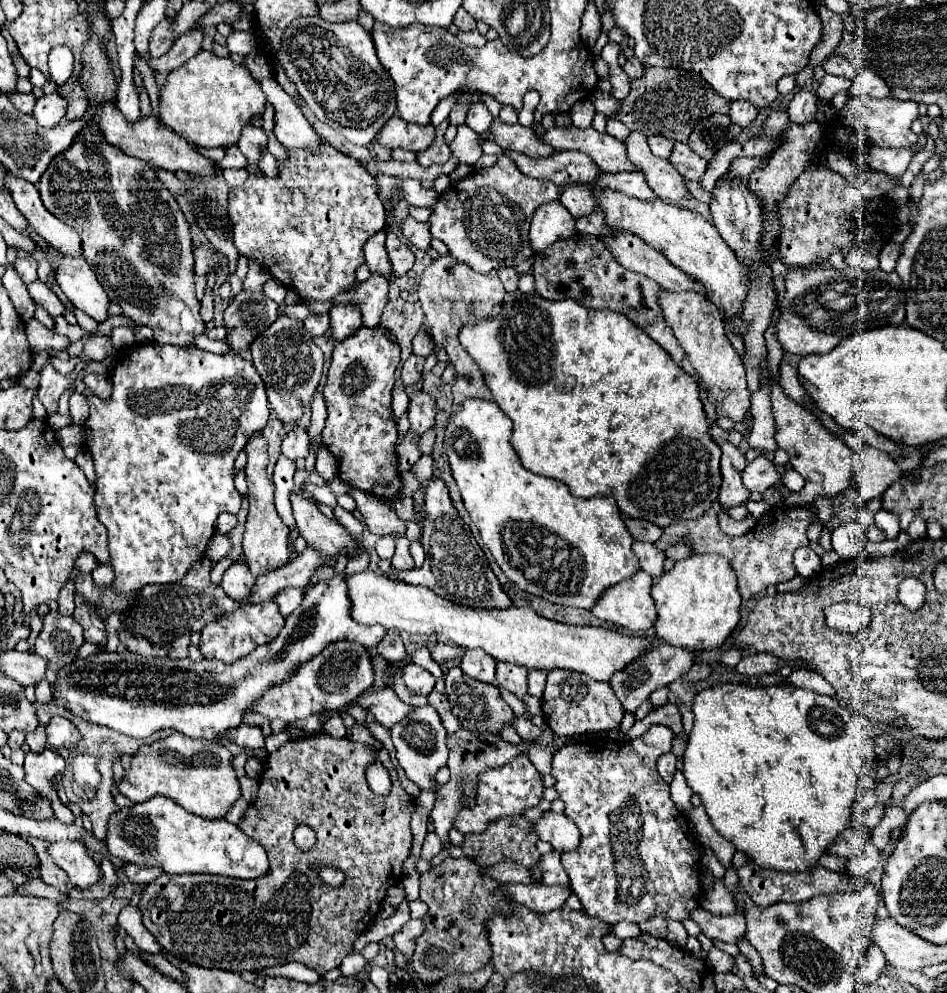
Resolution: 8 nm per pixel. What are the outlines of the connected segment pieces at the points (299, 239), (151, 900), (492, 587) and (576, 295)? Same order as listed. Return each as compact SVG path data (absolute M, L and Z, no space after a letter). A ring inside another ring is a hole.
M324 143L320 153L310 153L308 149L292 149L292 151L288 151L288 155L290 155L290 159L286 163L280 163L280 179L266 179L264 175L262 177L250 175L244 185L230 189L228 215L230 215L230 221L234 225L234 239L232 241L234 241L234 247L238 249L240 255L246 255L246 257L250 257L254 261L260 261L274 279L282 281L286 287L298 289L300 299L310 307L312 313L328 313L332 309L332 299L338 293L344 293L348 287L352 287L352 283L356 283L356 269L364 263L362 245L370 235L374 235L376 231L380 231L384 227L386 211L384 211L384 207L382 207L380 199L378 199L378 185L376 185L374 177L366 173L366 169L362 167L362 163L358 159L340 153L338 149L334 149L328 143Z
M318 733L318 735L310 735L310 737L300 737L300 739L290 739L286 745L282 745L278 751L270 753L262 765L262 779L258 785L258 797L254 803L248 805L246 813L242 815L238 829L244 831L248 837L252 837L254 841L258 841L266 853L268 853L268 861L270 861L270 871L258 879L234 879L234 877L216 877L216 875L160 875L158 879L154 879L152 883L148 883L148 887L142 893L142 899L138 903L138 909L142 911L142 921L146 925L146 929L156 937L156 941L162 945L162 949L166 949L170 955L174 955L176 959L184 959L186 963L196 963L200 967L208 967L208 969L224 969L224 971L234 971L234 973L242 973L242 971L264 971L268 967L276 967L276 965L284 965L290 961L298 961L304 963L306 967L314 969L316 973L324 975L326 971L338 967L342 963L342 959L354 949L354 941L364 933L364 929L368 927L368 923L376 917L380 903L384 901L386 893L388 893L388 879L390 879L390 887L398 885L402 879L402 863L408 859L410 855L410 847L412 847L412 831L410 831L410 817L414 813L414 799L402 789L400 779L396 775L396 767L390 761L388 749L382 745L378 749L368 747L366 743L360 741L352 741L348 737L336 739L328 733ZM374 759L382 761L392 777L392 791L386 797L374 795L366 783L364 777L364 769L368 763L372 763ZM306 823L306 825L318 825L318 841L316 847L312 851L300 851L296 849L294 841L292 841L292 831L296 829L296 825ZM314 865L328 865L334 867L338 871L344 873L344 883L338 887L326 885L320 875L314 871Z
M430 479L428 489L426 489L426 523L422 531L422 545L426 547L424 565L420 569L400 571L402 581L410 585L428 587L436 595L464 607L480 607L480 609L512 607L512 599L502 591L496 575L492 573L488 565L484 551L472 537L470 527L456 513L442 479Z
M576 233L568 239L556 241L550 247L546 247L540 255L536 255L532 271L536 275L536 291L544 299L562 301L572 297L592 309L610 309L622 313L634 325L638 325L648 337L652 337L662 349L666 349L666 353L674 359L676 365L682 363L684 351L678 345L672 329L666 325L658 307L658 295L662 287L658 287L658 283L648 279L646 275L638 275L622 267L602 245L600 237Z

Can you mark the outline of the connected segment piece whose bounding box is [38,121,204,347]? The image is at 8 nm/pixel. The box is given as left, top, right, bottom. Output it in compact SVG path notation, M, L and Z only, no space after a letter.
M86 121L84 127L80 129L80 133L76 135L74 143L72 143L66 151L62 151L60 155L56 155L56 157L50 161L48 169L44 171L44 175L42 175L40 181L38 181L38 189L40 189L40 197L42 197L44 207L46 207L54 217L58 217L60 221L64 221L66 225L70 225L72 229L78 231L78 235L80 235L80 239L82 239L82 255L84 255L84 259L86 259L86 261L90 263L90 267L94 269L94 273L96 273L96 277L98 277L98 281L100 281L100 285L102 285L104 291L108 293L108 299L110 299L110 301L116 301L116 303L122 307L122 311L124 311L126 317L130 317L136 325L146 325L146 327L150 327L150 329L154 331L154 341L158 341L158 343L170 343L170 345L180 345L180 347L184 347L184 345L192 345L192 337L194 337L194 335L204 333L204 321L200 319L200 313L198 313L200 303L198 303L196 293L194 293L194 255L192 255L190 225L188 225L184 213L180 211L176 199L174 199L174 197L170 195L170 191L158 181L158 177L156 177L154 171L148 167L148 163L144 163L142 159L136 159L136 157L126 155L126 153L124 153L120 147L116 147L116 145L106 143L106 139L104 139L104 135L100 133L98 125L96 125L94 121Z

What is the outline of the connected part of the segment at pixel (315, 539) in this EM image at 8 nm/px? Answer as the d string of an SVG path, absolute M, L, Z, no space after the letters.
M296 491L290 493L290 503L298 523L298 531L304 535L310 547L316 545L316 549L320 549L324 557L332 557L332 555L338 557L342 551L348 551L350 557L356 553L358 545L348 535L348 531L336 521L328 519L318 509L316 503L312 503L310 499L304 499Z

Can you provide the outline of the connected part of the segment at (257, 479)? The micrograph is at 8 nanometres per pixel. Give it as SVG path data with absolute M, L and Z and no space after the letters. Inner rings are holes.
M254 435L246 443L246 479L248 479L248 499L250 499L250 513L248 513L248 523L246 523L246 533L242 541L242 555L250 567L252 573L270 573L280 567L284 567L290 559L288 553L288 533L290 529L282 523L282 519L276 515L274 509L274 485L268 481L266 475L266 465L268 465L268 455L266 455L266 441L260 435Z

